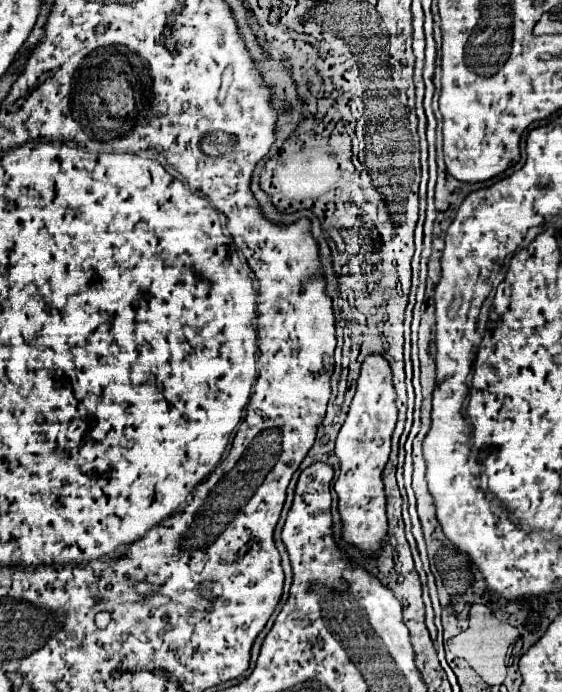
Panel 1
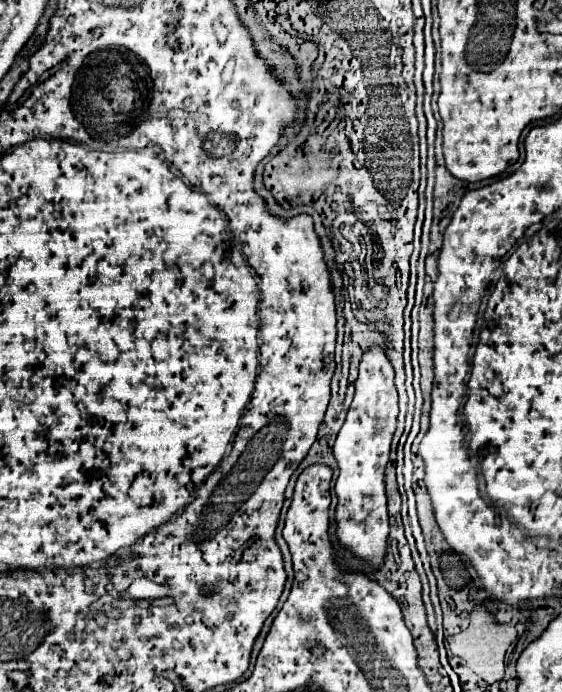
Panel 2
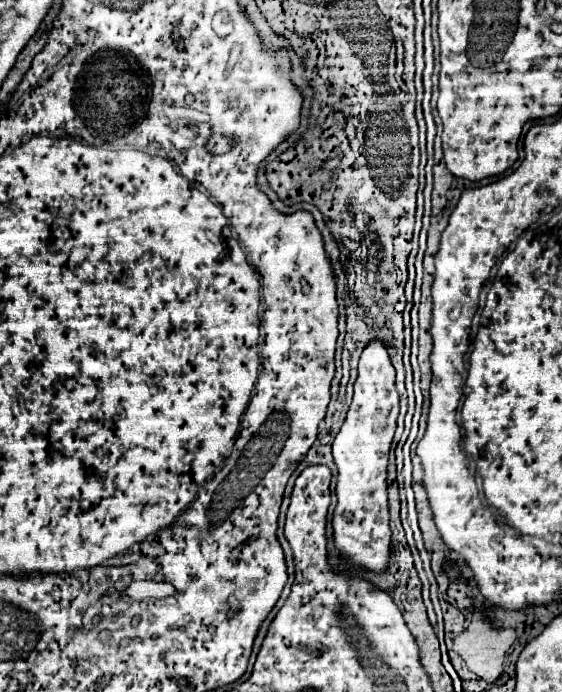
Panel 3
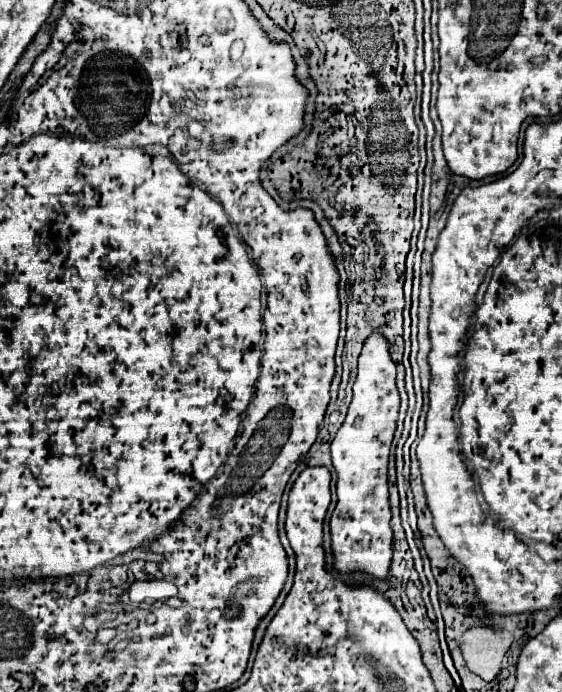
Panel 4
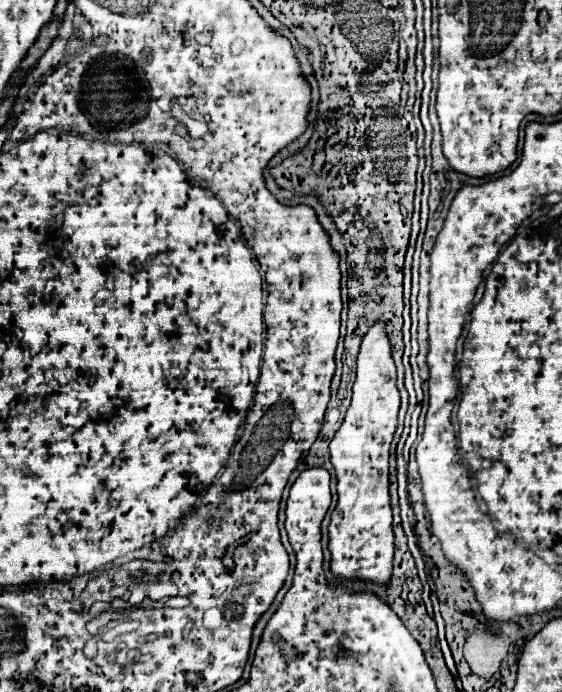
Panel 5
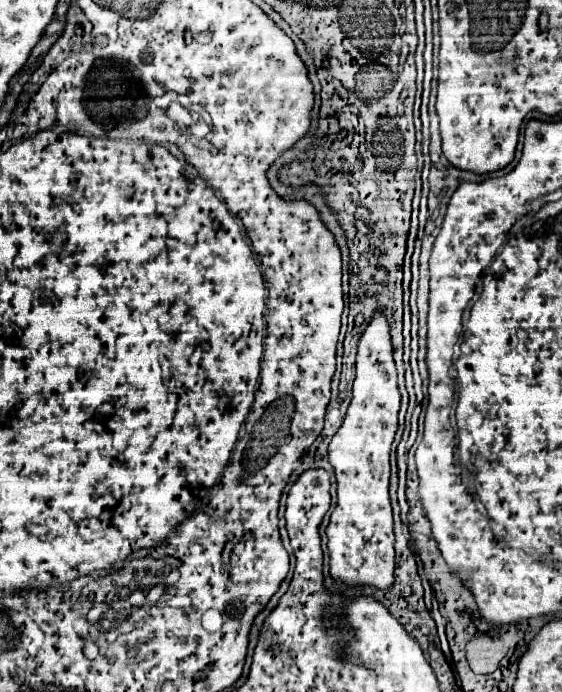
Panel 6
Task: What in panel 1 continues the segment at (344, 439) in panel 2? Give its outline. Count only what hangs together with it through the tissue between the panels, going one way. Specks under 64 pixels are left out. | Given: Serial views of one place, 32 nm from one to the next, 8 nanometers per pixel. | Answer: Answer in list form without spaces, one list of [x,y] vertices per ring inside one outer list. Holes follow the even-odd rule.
[[[376,352],[362,362],[356,382],[356,396],[350,404],[344,426],[336,438],[336,456],[340,460],[340,476],[334,484],[338,494],[338,512],[342,520],[342,540],[358,548],[366,556],[378,556],[388,534],[386,496],[382,470],[390,454],[390,438],[396,426],[396,390],[392,386],[392,368],[388,360]]]

